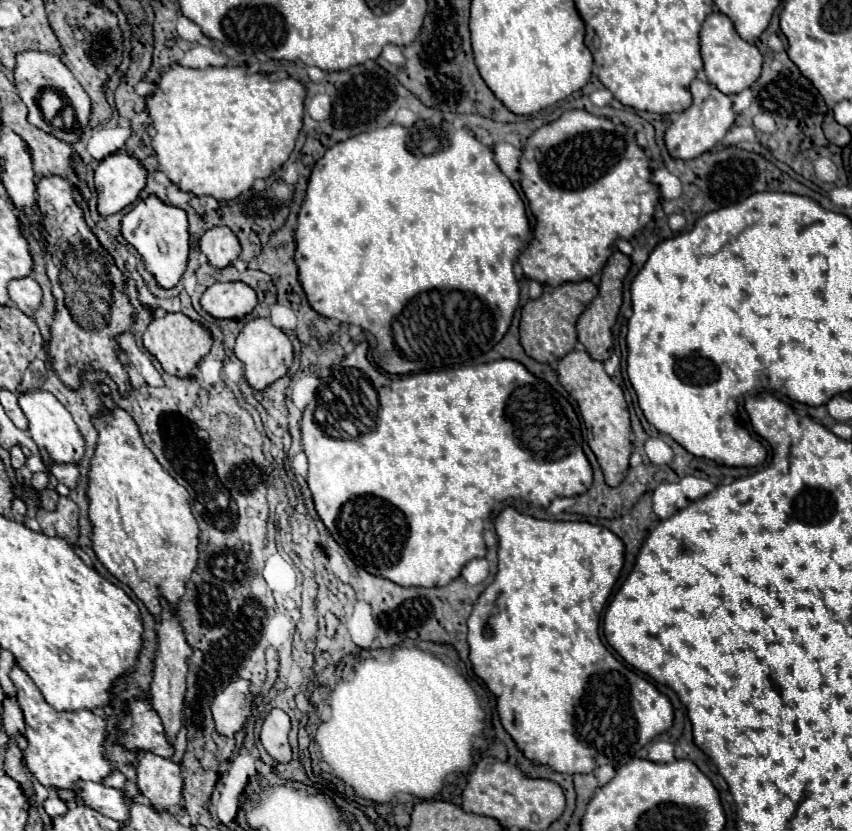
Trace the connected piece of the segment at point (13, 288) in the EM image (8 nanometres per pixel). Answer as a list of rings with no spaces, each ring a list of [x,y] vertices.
[[[18,278],[8,284],[8,296],[12,304],[16,304],[26,316],[32,316],[34,310],[40,306],[42,300],[42,290],[36,280],[32,278]]]

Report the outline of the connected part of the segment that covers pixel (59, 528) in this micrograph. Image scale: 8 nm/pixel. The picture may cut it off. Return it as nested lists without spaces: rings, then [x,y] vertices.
[[[60,496],[56,510],[38,510],[36,520],[44,534],[60,536],[68,544],[76,544],[78,538],[78,506],[68,498]]]

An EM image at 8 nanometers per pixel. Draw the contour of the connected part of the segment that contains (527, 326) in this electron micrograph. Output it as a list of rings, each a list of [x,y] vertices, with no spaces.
[[[584,280],[584,282],[566,282],[558,288],[546,288],[540,298],[530,300],[522,308],[522,318],[520,318],[520,344],[524,352],[536,362],[552,366],[556,364],[556,350],[558,350],[558,360],[562,360],[568,352],[572,352],[576,346],[576,328],[574,328],[576,320],[596,294],[598,288],[592,282]]]

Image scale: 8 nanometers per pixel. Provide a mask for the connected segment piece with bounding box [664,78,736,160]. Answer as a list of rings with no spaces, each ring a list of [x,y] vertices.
[[[696,78],[690,84],[690,94],[692,94],[690,108],[686,108],[684,112],[680,112],[678,120],[674,120],[668,126],[666,134],[664,134],[664,144],[668,148],[668,154],[674,160],[678,160],[678,158],[680,160],[690,160],[690,158],[696,158],[696,156],[708,152],[716,142],[720,142],[724,138],[724,134],[728,132],[728,128],[736,120],[730,96],[722,94],[712,84]]]

